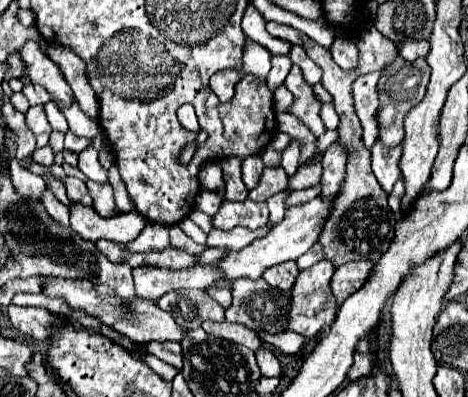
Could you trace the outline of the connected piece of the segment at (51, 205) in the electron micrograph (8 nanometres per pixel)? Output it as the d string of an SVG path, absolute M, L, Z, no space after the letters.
M45 189L43 195L41 195L41 203L45 205L47 213L61 225L69 225L69 207L65 207L61 201L57 201L57 197Z

